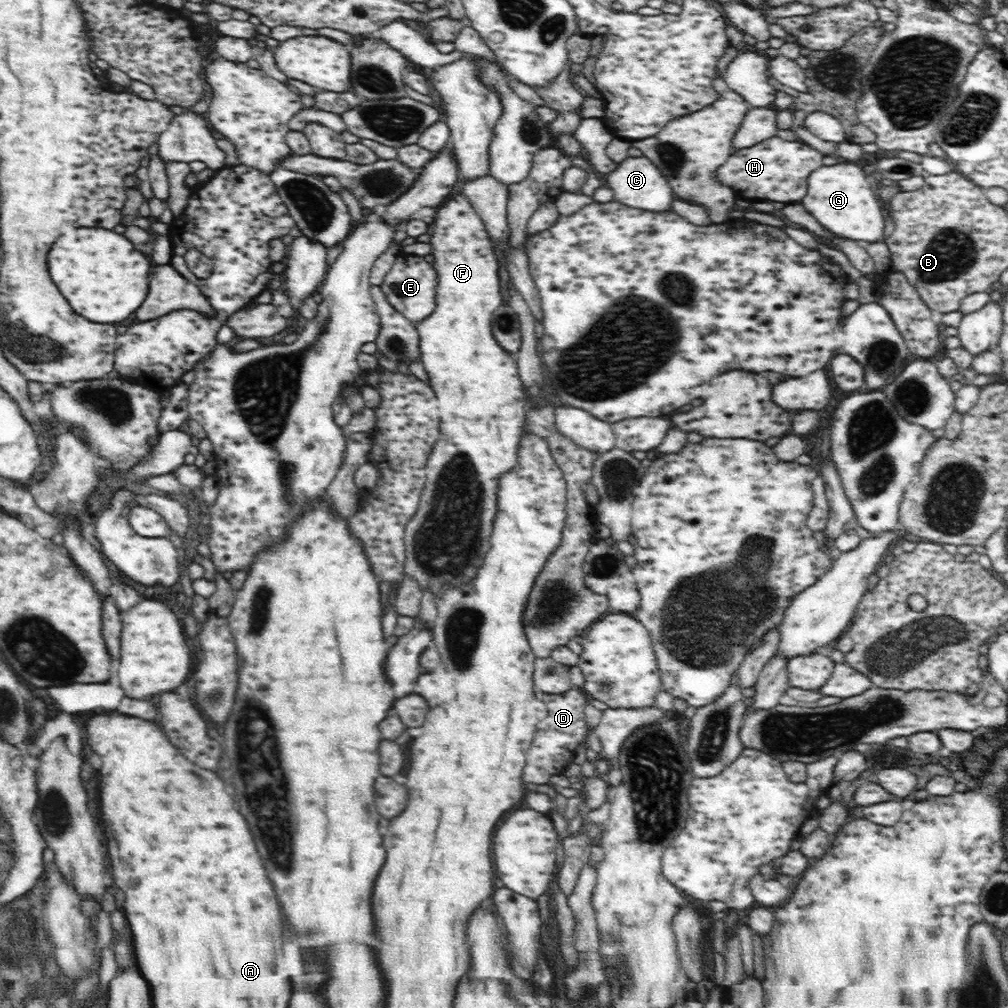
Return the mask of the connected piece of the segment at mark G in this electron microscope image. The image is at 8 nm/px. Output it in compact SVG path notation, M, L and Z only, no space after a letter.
M838 162L834 166L822 166L812 172L808 196L802 200L802 206L818 218L828 230L852 241L867 240L876 242L884 234L884 212L872 190L868 174L856 162Z

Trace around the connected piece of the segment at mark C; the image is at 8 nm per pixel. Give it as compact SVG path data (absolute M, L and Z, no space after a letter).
M628 155L614 170L604 174L604 178L608 182L608 187L613 190L613 198L634 209L644 208L660 212L668 210L670 202L674 200L672 186L668 184L668 180L664 180L664 174L660 174L660 169L656 170L656 164L643 155Z

